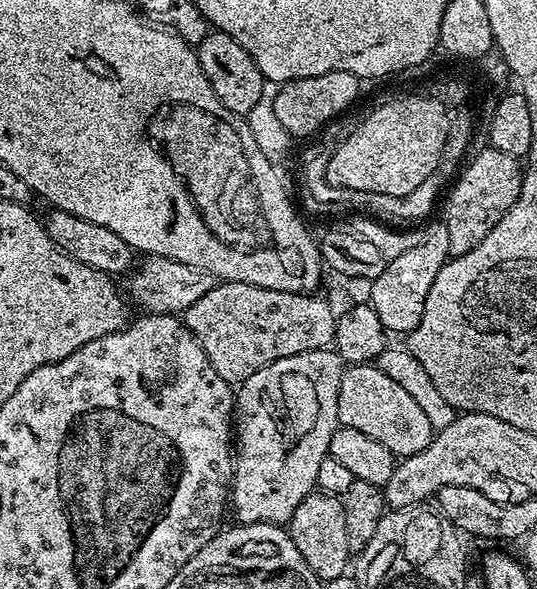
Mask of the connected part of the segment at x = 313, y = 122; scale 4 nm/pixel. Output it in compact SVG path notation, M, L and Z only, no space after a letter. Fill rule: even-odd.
M334 70L330 74L318 74L314 78L288 80L276 89L274 115L293 138L312 138L337 117L343 117L347 113L347 108L359 98L360 87L360 77L346 74L346 70Z

